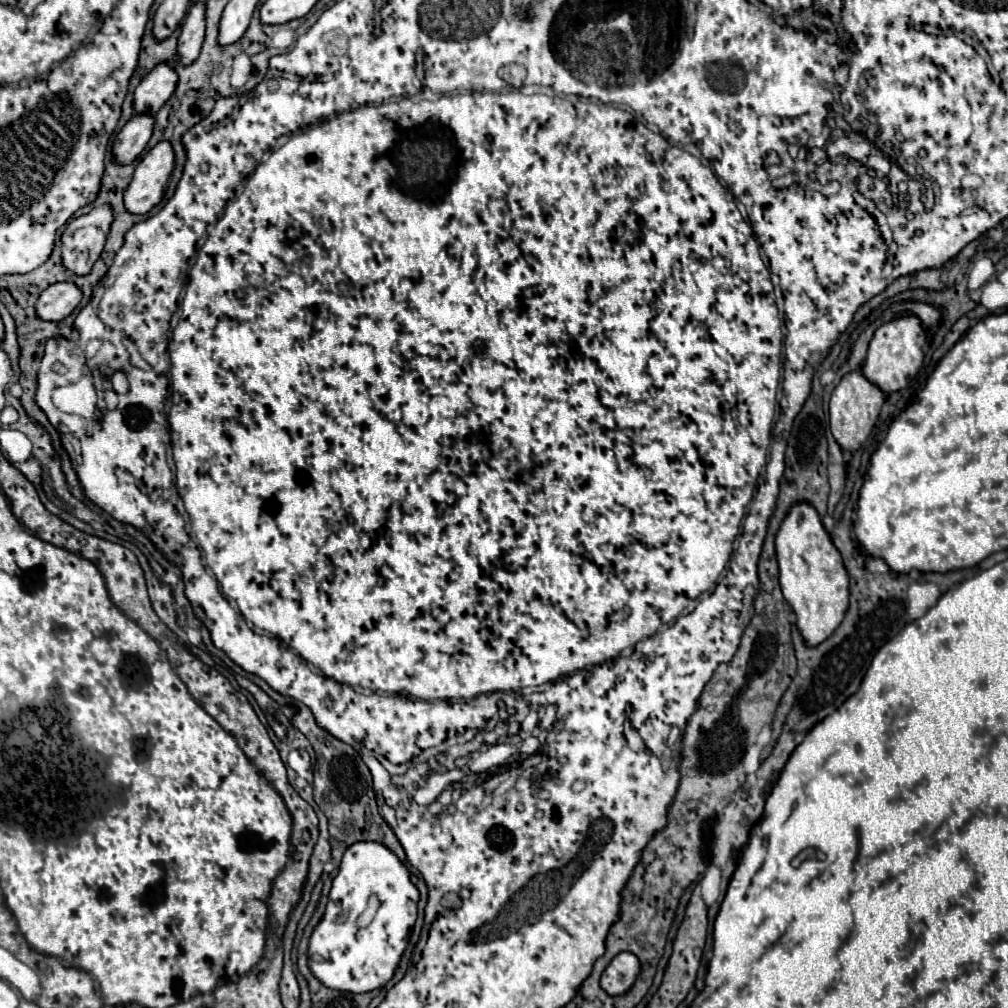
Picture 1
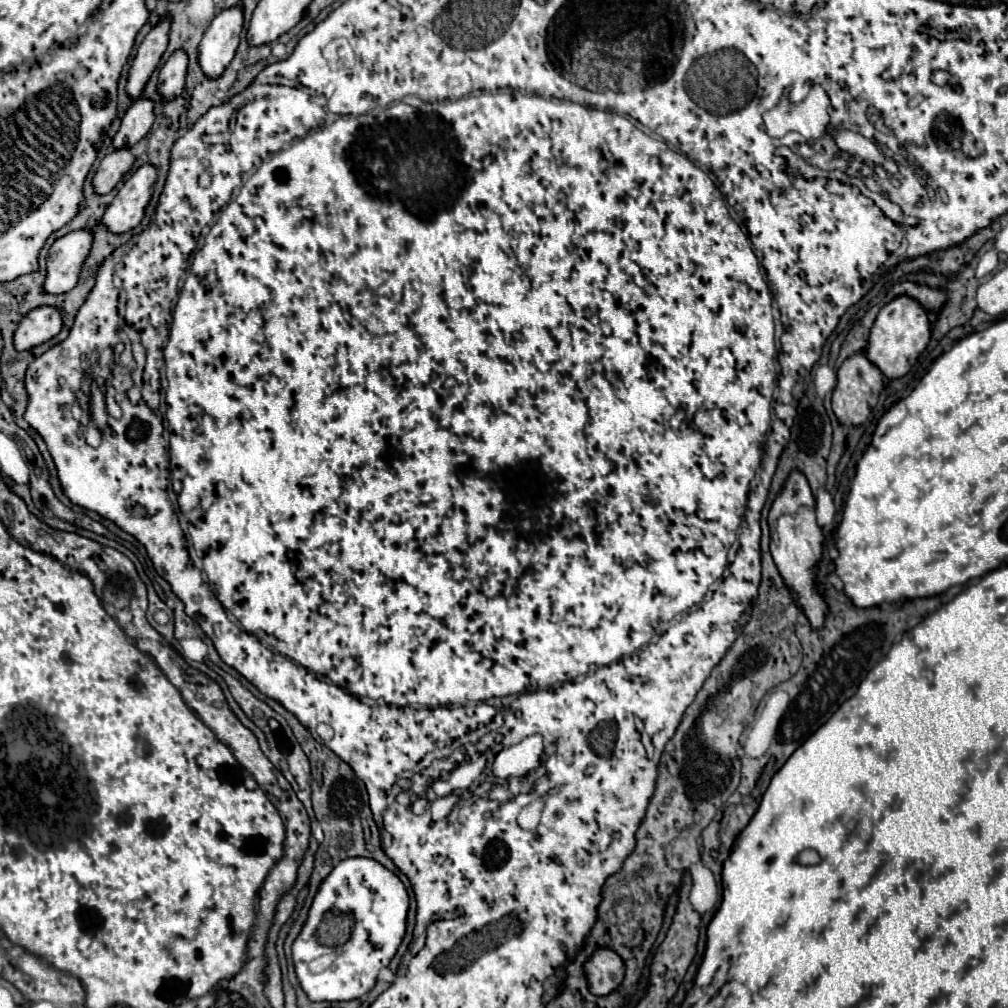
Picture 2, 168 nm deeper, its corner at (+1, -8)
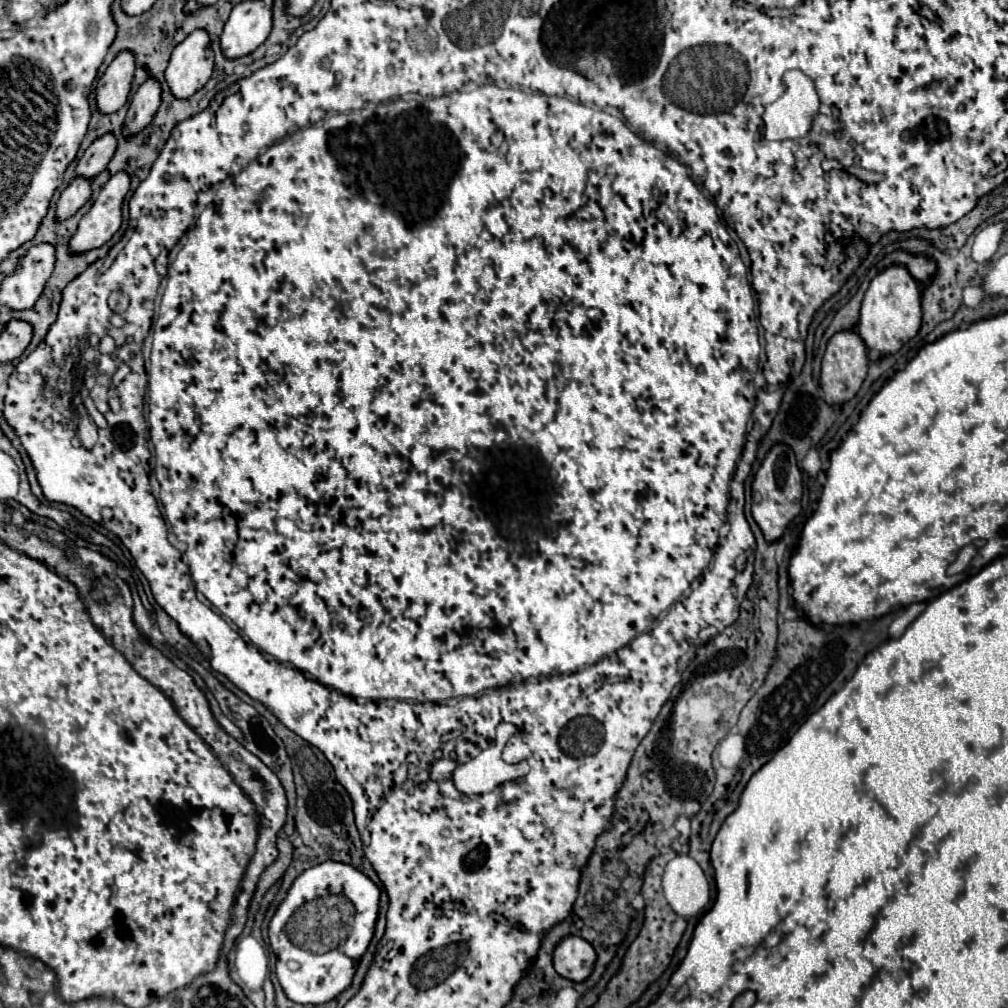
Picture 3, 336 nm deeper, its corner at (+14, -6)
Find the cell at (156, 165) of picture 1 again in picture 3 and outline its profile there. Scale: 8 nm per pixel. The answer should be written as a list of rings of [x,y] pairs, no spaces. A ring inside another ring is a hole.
[[[119,172],[101,188],[91,210],[81,218],[77,232],[69,240],[71,254],[83,254],[101,248],[121,226],[121,206],[129,192],[129,176]]]

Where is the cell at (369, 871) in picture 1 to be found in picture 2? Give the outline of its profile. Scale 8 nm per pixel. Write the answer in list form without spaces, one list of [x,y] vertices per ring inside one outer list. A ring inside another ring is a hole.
[[[346,858],[322,882],[308,920],[292,946],[292,958],[300,986],[314,1002],[356,1000],[368,994],[378,972],[396,956],[404,936],[410,896],[402,880],[372,858]],[[328,952],[340,952],[330,968],[312,974],[308,964]]]

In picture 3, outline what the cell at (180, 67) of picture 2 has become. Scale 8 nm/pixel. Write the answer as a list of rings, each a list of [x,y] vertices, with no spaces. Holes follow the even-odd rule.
[[[147,80],[141,84],[141,88],[131,98],[125,122],[123,122],[123,136],[135,136],[141,132],[157,114],[157,108],[161,104],[161,86],[157,80]]]

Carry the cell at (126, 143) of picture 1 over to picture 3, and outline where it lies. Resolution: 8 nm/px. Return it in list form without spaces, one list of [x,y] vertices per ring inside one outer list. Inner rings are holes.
[[[75,178],[61,194],[59,202],[57,202],[57,210],[55,210],[55,220],[63,222],[67,218],[71,218],[91,196],[91,182],[89,180],[81,180]]]

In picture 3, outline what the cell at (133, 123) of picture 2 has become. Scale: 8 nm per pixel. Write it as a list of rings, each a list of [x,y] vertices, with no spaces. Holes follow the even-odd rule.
[[[105,134],[101,138],[97,138],[83,154],[83,158],[77,162],[77,176],[85,178],[85,180],[93,180],[97,174],[101,174],[109,160],[113,158],[113,152],[117,148],[117,140],[113,134]]]

